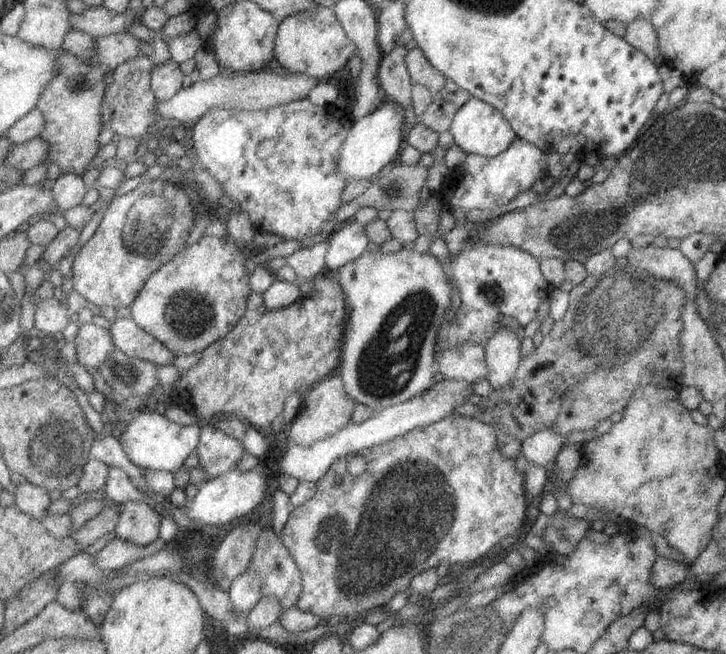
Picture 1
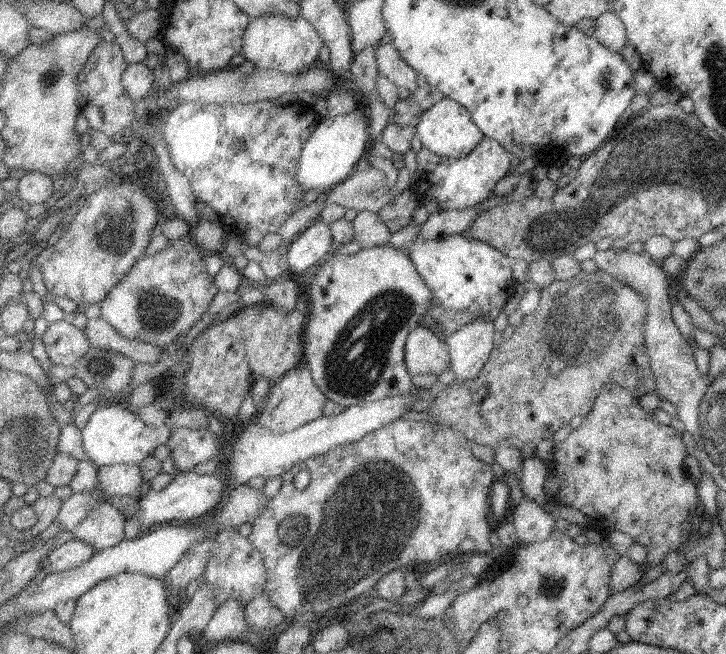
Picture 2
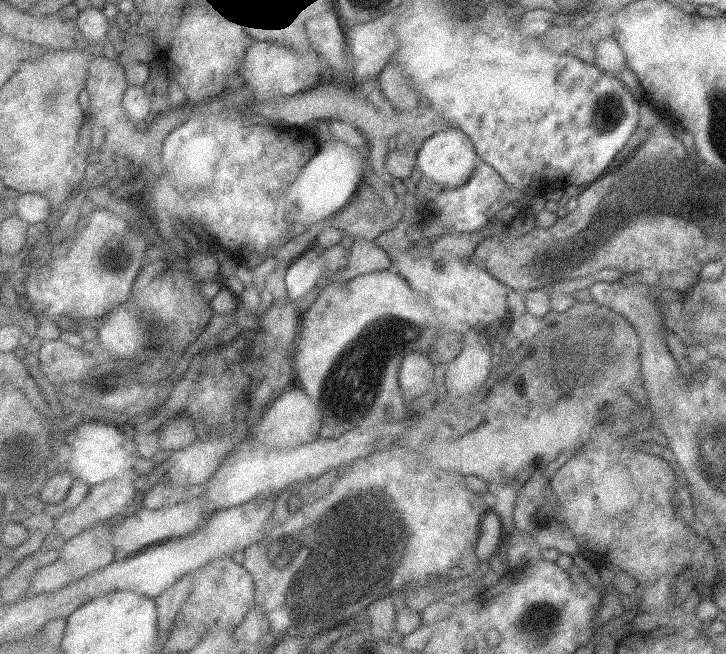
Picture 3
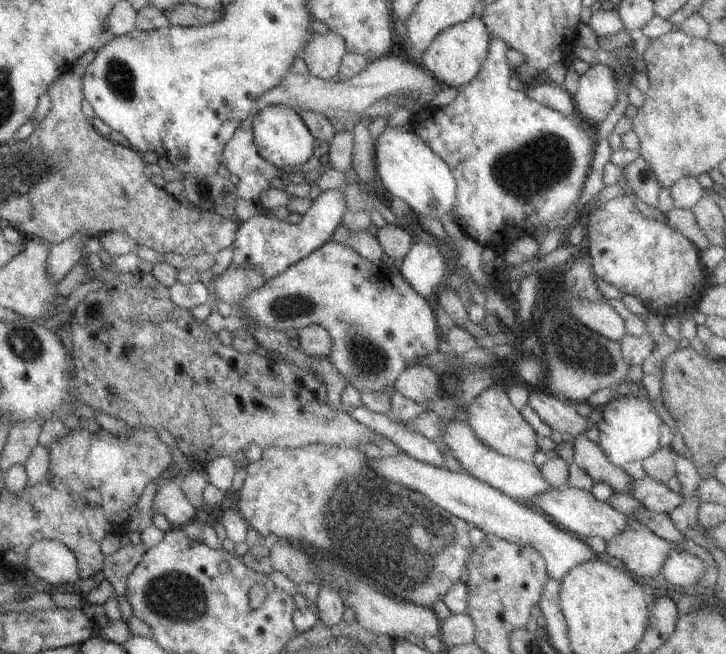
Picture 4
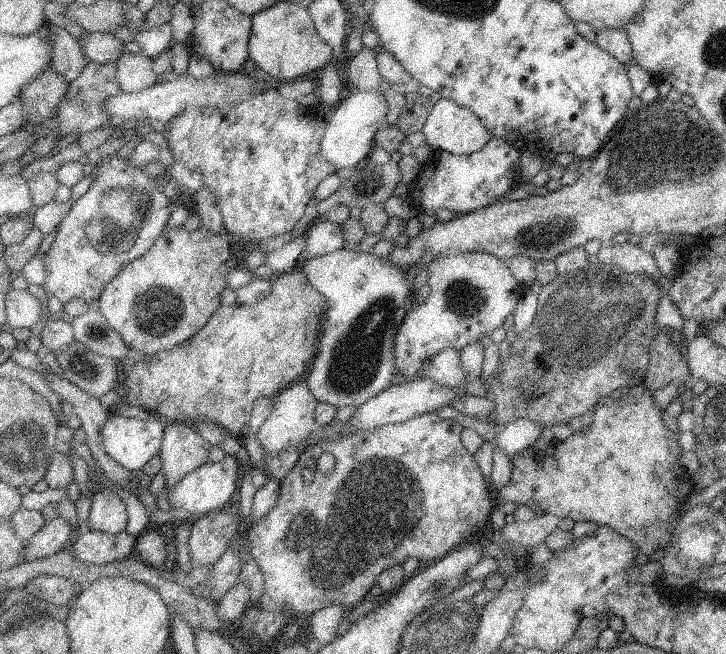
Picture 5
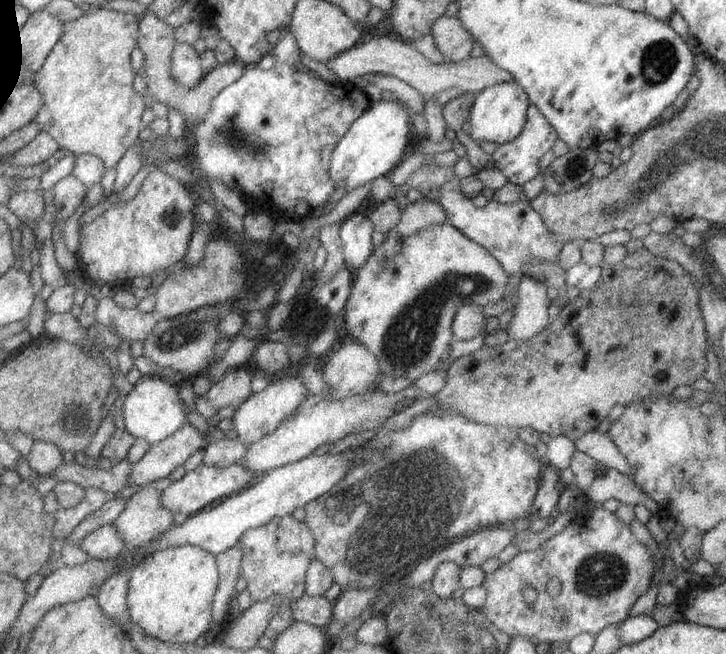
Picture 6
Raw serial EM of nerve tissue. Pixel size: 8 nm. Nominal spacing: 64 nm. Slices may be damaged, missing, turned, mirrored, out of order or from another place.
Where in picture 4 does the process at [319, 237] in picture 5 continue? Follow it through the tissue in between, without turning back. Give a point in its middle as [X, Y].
[420, 267]

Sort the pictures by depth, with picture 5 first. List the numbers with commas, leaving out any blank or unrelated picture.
5, 1, 2, 3, 6, 4

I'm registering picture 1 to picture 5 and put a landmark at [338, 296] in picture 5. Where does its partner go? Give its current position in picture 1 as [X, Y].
[369, 297]

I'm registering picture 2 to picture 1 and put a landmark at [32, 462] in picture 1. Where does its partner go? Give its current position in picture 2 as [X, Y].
[0, 457]

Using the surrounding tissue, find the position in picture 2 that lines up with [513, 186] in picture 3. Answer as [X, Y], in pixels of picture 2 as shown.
[513, 157]

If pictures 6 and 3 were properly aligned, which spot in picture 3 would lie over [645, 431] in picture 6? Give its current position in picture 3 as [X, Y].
[586, 482]

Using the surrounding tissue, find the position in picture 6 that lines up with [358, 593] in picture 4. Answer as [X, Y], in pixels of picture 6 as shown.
[418, 572]

